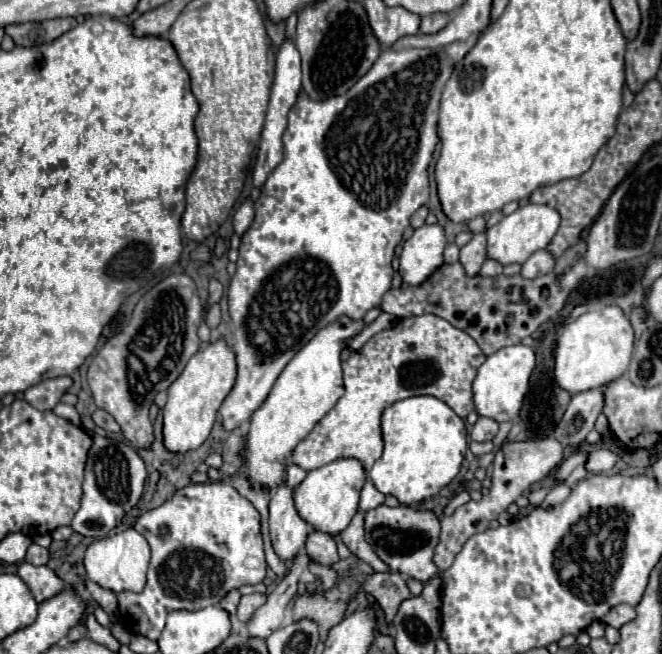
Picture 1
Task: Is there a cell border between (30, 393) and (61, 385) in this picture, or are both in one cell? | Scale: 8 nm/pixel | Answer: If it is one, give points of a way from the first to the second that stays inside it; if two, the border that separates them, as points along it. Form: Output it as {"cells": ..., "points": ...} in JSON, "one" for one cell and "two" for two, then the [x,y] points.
{"cells":"one","points":[[43,385]]}

